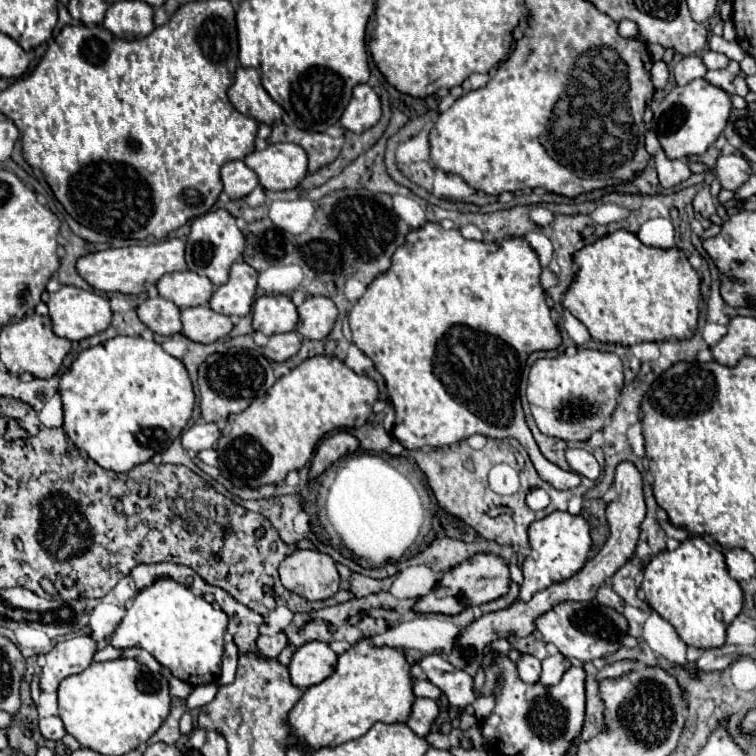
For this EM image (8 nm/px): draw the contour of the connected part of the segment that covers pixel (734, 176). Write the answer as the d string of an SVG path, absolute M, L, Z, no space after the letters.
M722 154L716 162L716 176L724 190L736 192L750 178L750 174L750 164L740 154Z

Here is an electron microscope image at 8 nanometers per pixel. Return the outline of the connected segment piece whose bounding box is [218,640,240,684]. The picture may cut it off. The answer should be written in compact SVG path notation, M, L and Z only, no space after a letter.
M232 640L226 642L226 650L224 650L224 658L222 658L222 674L218 678L220 684L232 684L234 676L236 676L236 664L238 664L238 650L236 644Z

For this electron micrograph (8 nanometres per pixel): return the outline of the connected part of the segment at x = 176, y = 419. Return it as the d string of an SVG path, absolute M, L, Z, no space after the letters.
M116 336L112 340L106 340L106 342L98 344L98 346L94 346L94 348L82 350L78 354L78 358L72 362L72 366L60 378L60 396L62 396L62 402L64 402L64 430L66 430L68 438L76 444L76 448L84 450L98 466L102 466L106 470L114 470L114 472L128 472L134 466L138 466L142 462L148 462L154 454L164 452L180 436L180 432L188 424L188 420L192 416L192 408L194 408L194 388L192 388L192 380L188 376L186 366L178 358L170 356L158 342L144 340L142 336L134 336L134 338L130 338L130 336Z

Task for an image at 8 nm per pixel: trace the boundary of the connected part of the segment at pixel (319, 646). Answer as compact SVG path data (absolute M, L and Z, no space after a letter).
M308 642L300 646L290 662L290 678L298 688L308 688L326 680L336 668L338 654L326 642Z

